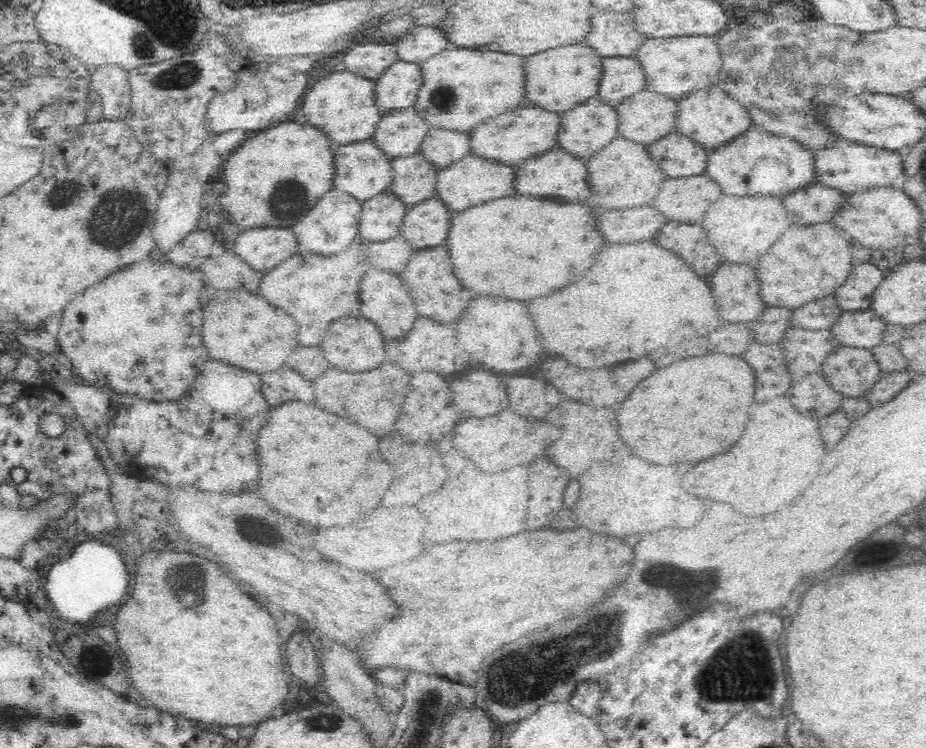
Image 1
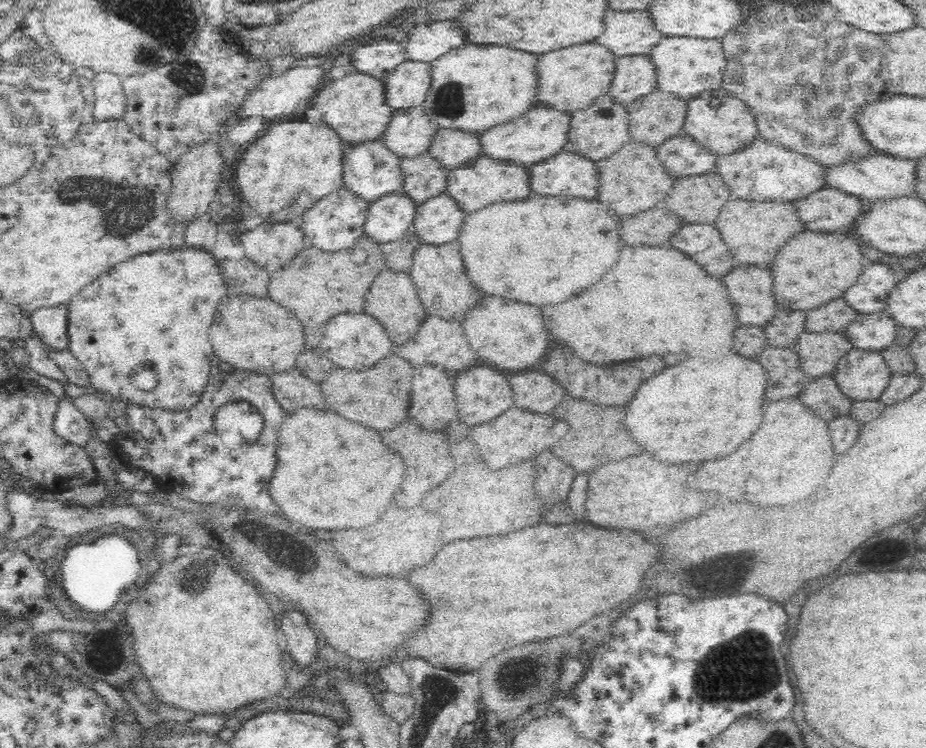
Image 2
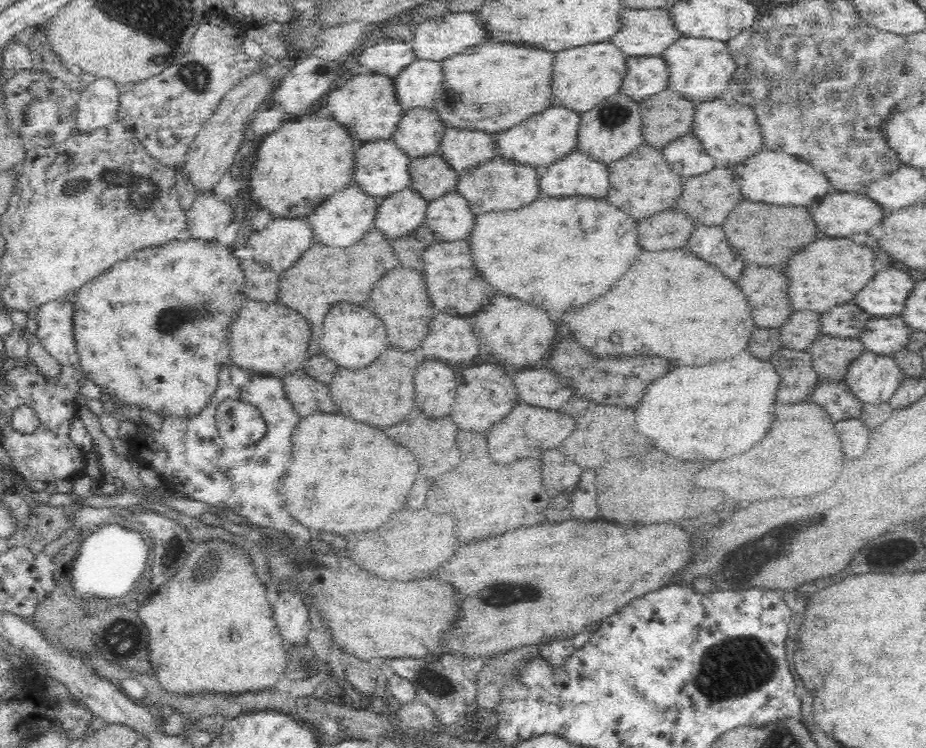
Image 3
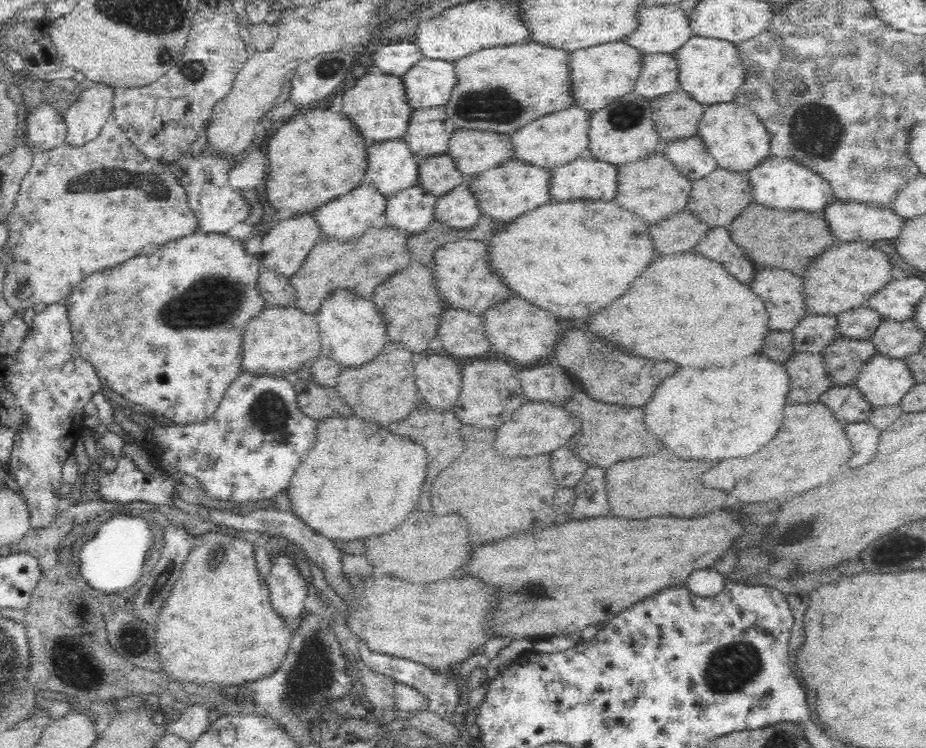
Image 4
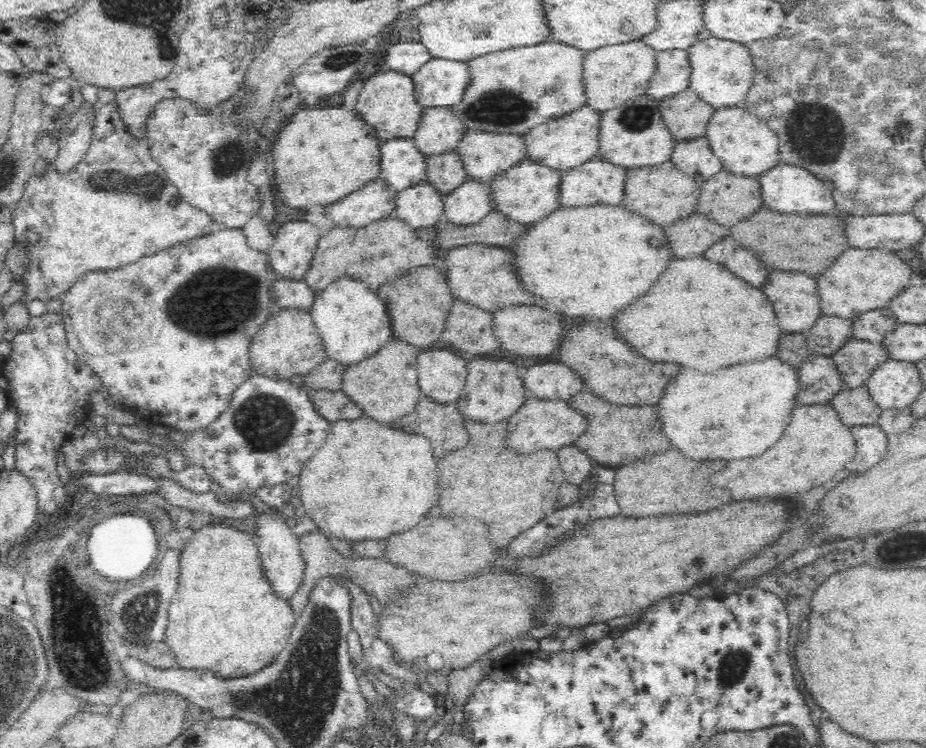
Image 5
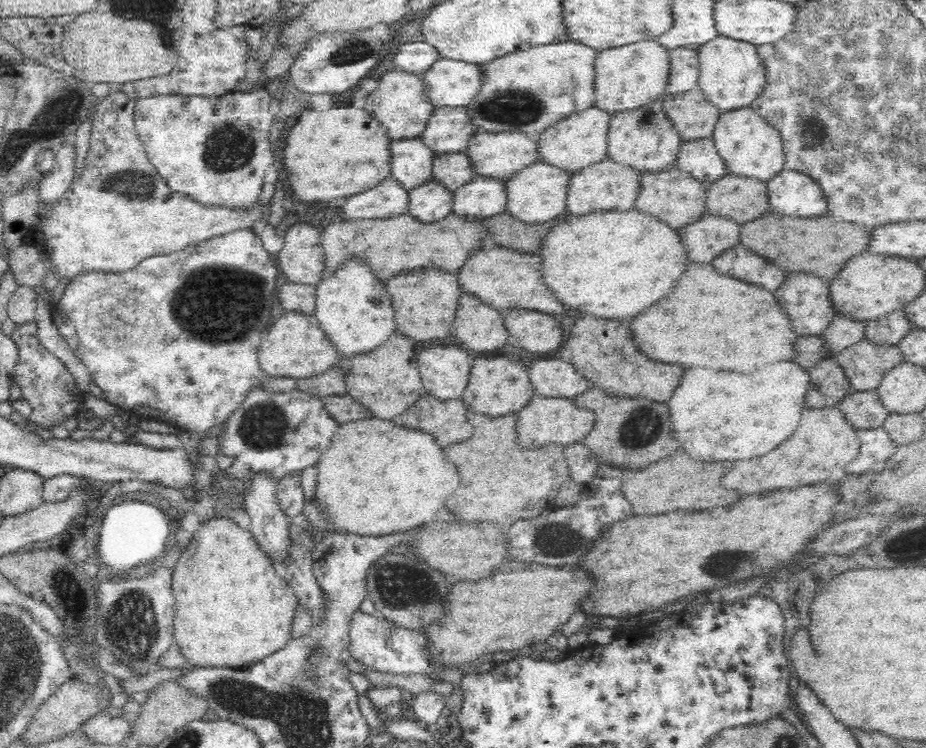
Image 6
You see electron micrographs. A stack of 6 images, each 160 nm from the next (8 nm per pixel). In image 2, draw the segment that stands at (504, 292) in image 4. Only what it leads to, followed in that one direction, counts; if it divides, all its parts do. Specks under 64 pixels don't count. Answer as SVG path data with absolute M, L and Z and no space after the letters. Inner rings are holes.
M458 242L442 244L442 246L422 246L416 248L414 252L414 262L412 262L412 280L418 292L418 298L428 314L436 314L442 318L450 318L454 314L466 314L472 306L480 302L480 294L476 288L470 284L468 276L464 274L462 266L462 256Z

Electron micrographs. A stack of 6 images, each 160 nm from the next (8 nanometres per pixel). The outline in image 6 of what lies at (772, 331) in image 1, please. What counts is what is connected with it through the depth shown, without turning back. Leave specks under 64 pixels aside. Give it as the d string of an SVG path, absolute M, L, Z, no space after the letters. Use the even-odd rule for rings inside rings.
M835 314L819 337L824 348L833 356L865 338L866 321L855 321Z

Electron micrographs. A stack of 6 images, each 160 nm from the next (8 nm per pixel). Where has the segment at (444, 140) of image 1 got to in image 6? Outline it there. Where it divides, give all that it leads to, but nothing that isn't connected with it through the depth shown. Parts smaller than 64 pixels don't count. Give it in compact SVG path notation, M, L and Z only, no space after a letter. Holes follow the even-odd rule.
M519 131L482 133L476 132L470 137L464 152L469 156L472 168L477 177L496 179L502 183L522 168L537 161L537 142L534 142L526 133Z

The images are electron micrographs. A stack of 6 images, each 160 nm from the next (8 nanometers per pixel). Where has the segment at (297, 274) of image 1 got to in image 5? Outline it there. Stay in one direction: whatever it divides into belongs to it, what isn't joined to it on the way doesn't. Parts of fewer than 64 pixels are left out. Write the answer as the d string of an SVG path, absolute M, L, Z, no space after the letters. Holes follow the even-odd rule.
M394 217L378 220L366 228L334 228L322 234L303 281L314 296L322 294L338 278L364 282L370 292L376 292L384 282L396 280L400 272L438 262L443 254L433 248L435 227L414 230Z

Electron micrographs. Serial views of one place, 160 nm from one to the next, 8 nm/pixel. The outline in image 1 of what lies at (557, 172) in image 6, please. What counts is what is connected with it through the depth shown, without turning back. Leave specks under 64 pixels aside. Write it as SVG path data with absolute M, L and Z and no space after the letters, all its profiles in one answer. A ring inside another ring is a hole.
M466 156L460 160L454 161L446 170L438 170L438 182L436 182L436 198L444 202L448 210L462 212L468 206L482 204L492 198L502 198L508 194L514 194L512 180L514 172L510 166L496 164L497 161L487 158L478 158L478 156Z

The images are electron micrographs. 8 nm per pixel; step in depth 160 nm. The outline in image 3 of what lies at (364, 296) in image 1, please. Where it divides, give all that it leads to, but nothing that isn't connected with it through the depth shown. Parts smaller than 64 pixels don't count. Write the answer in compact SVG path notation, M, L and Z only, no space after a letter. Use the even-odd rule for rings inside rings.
M408 268L390 270L382 280L378 280L378 284L374 286L366 306L380 320L384 320L390 344L394 348L400 348L402 352L410 352L416 346L420 346L420 342L422 342L422 338L424 338L424 334L430 326L430 320L432 320L430 300L426 298L422 273L418 270L408 270Z

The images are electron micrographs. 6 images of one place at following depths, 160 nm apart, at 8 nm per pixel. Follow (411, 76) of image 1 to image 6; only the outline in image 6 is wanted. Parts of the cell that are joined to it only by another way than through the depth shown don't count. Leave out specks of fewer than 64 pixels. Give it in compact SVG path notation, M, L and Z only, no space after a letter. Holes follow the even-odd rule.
M439 58L420 77L432 106L467 107L478 94L483 74L478 64Z

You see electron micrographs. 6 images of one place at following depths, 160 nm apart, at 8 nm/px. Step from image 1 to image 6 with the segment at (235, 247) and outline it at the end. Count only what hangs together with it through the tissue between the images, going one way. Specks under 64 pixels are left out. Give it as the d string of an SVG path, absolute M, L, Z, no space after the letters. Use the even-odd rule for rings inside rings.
M294 224L284 229L283 246L275 259L286 281L314 285L322 280L326 256L321 231L310 224Z

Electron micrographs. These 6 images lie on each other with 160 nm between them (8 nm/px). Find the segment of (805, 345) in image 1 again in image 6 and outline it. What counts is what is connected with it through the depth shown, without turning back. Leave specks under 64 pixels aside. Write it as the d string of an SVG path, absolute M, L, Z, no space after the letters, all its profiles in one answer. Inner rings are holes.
M865 338L856 344L850 345L833 357L843 368L844 374L851 384L852 391L858 392L877 389L882 376L894 365L903 361L898 345L879 345Z

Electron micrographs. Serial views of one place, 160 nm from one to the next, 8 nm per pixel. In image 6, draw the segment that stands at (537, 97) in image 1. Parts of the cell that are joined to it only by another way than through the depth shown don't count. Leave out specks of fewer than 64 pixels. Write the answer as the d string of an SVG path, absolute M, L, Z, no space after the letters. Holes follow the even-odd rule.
M641 41L635 44L597 51L594 59L595 106L614 114L662 98L669 75L669 50L657 41Z

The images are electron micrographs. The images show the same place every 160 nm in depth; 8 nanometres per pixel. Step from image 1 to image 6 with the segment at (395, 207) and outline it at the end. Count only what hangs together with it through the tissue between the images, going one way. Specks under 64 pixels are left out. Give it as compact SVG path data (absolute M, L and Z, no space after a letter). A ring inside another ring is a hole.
M431 180L422 186L408 191L406 214L413 216L419 223L433 223L448 216L452 210L453 192L444 188L442 184Z

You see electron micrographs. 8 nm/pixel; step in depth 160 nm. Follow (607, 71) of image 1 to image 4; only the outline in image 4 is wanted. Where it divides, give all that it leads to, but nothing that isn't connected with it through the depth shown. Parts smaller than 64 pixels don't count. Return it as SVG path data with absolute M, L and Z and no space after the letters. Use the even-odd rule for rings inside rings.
M646 54L632 93L646 100L674 92L679 86L678 67L673 54Z

